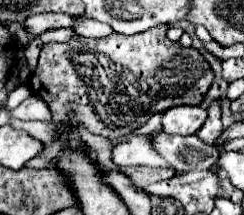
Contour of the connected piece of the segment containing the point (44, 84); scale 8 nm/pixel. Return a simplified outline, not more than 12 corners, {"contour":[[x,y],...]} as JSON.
{"contour":[[167,25],[47,43],[53,119],[121,139],[215,75]]}

